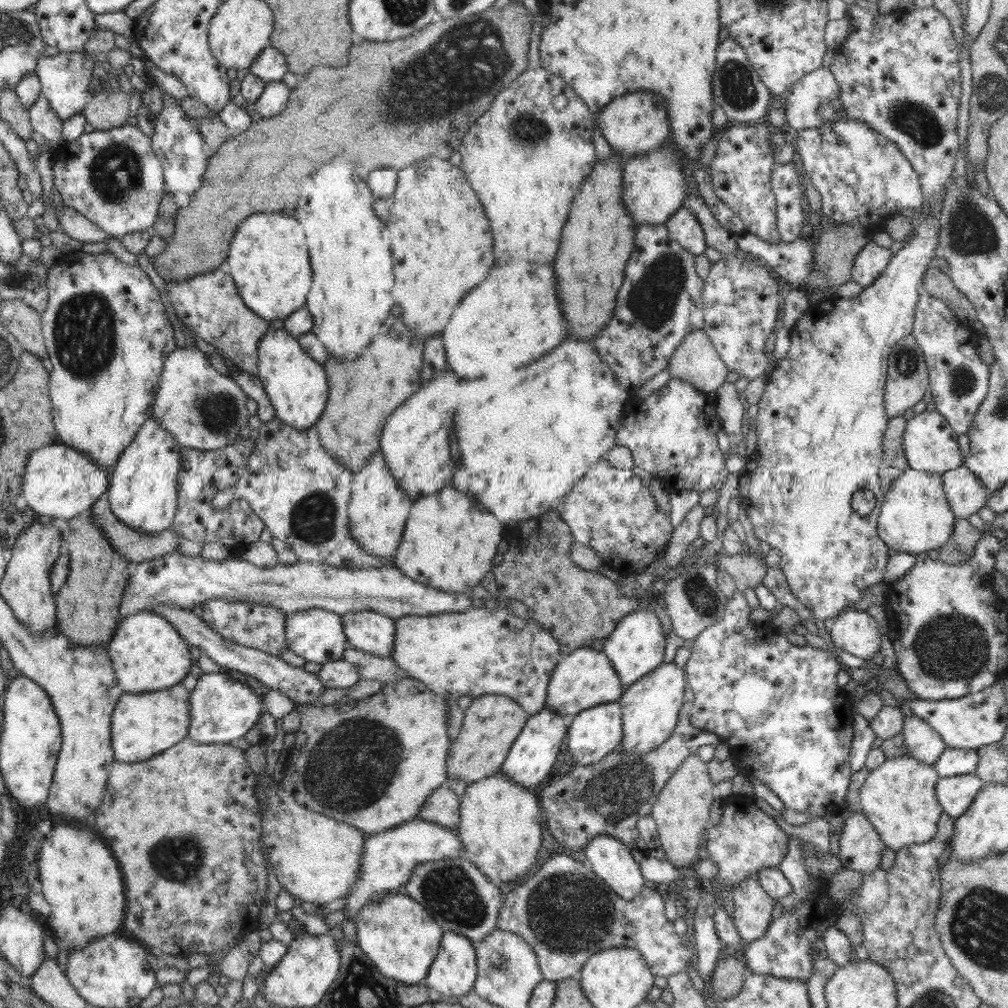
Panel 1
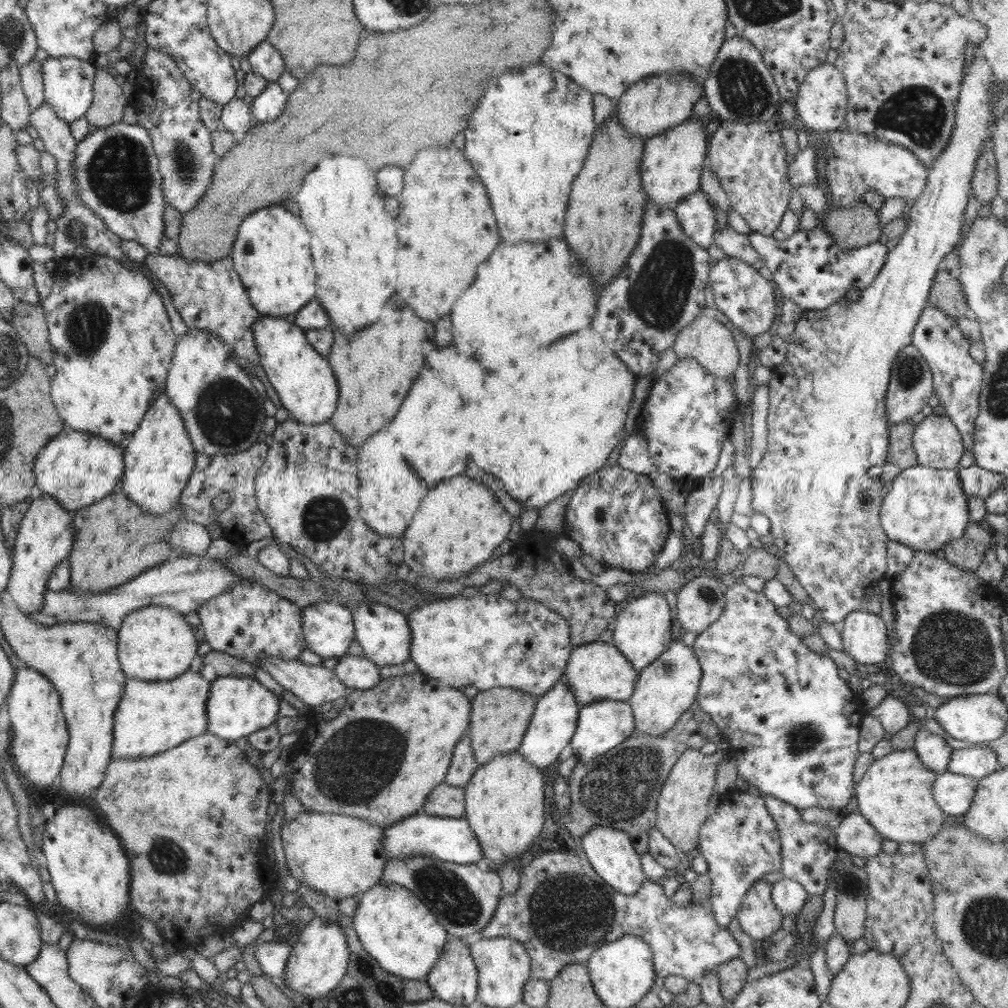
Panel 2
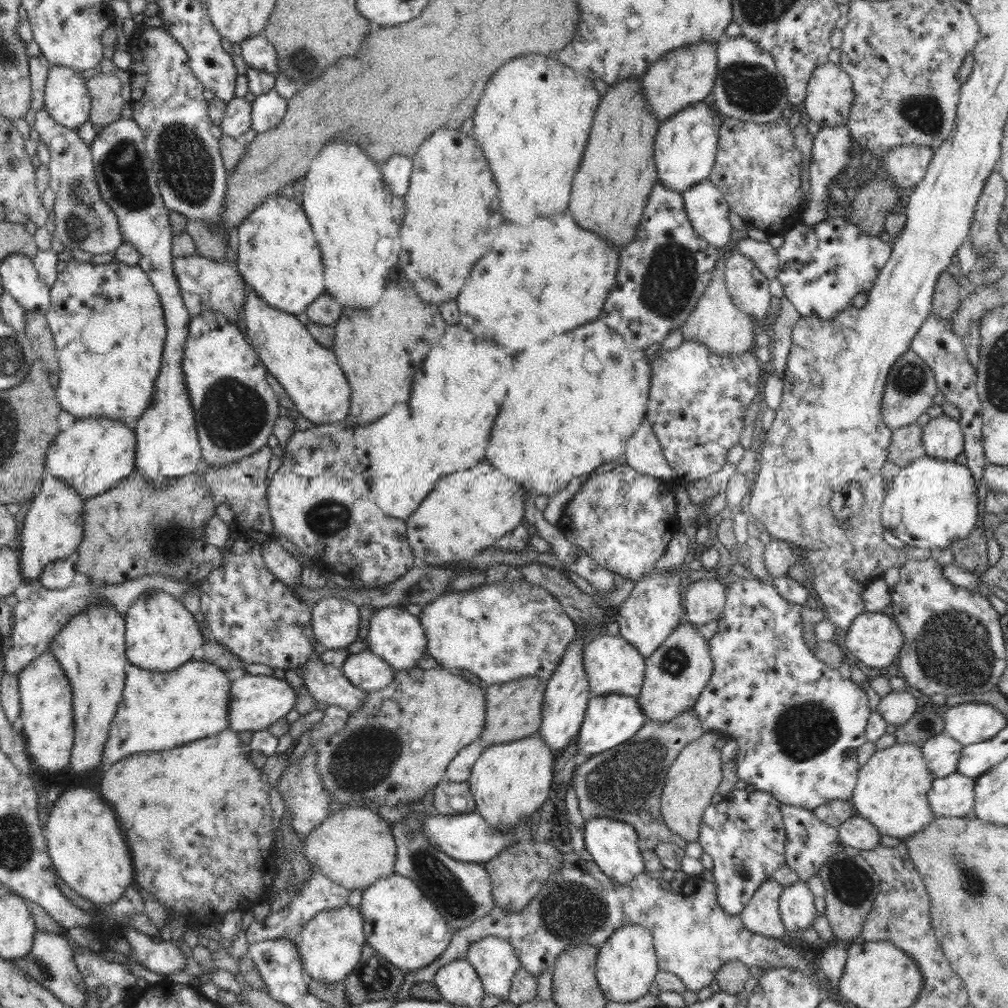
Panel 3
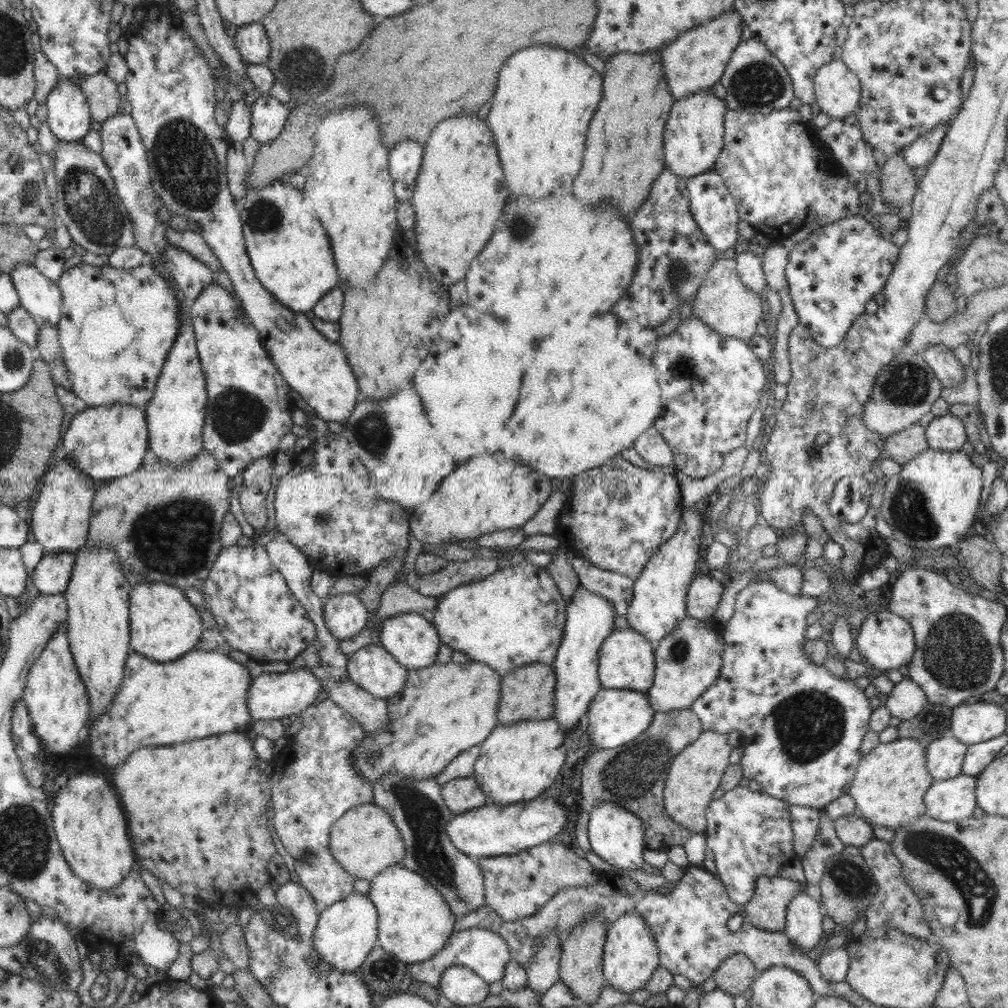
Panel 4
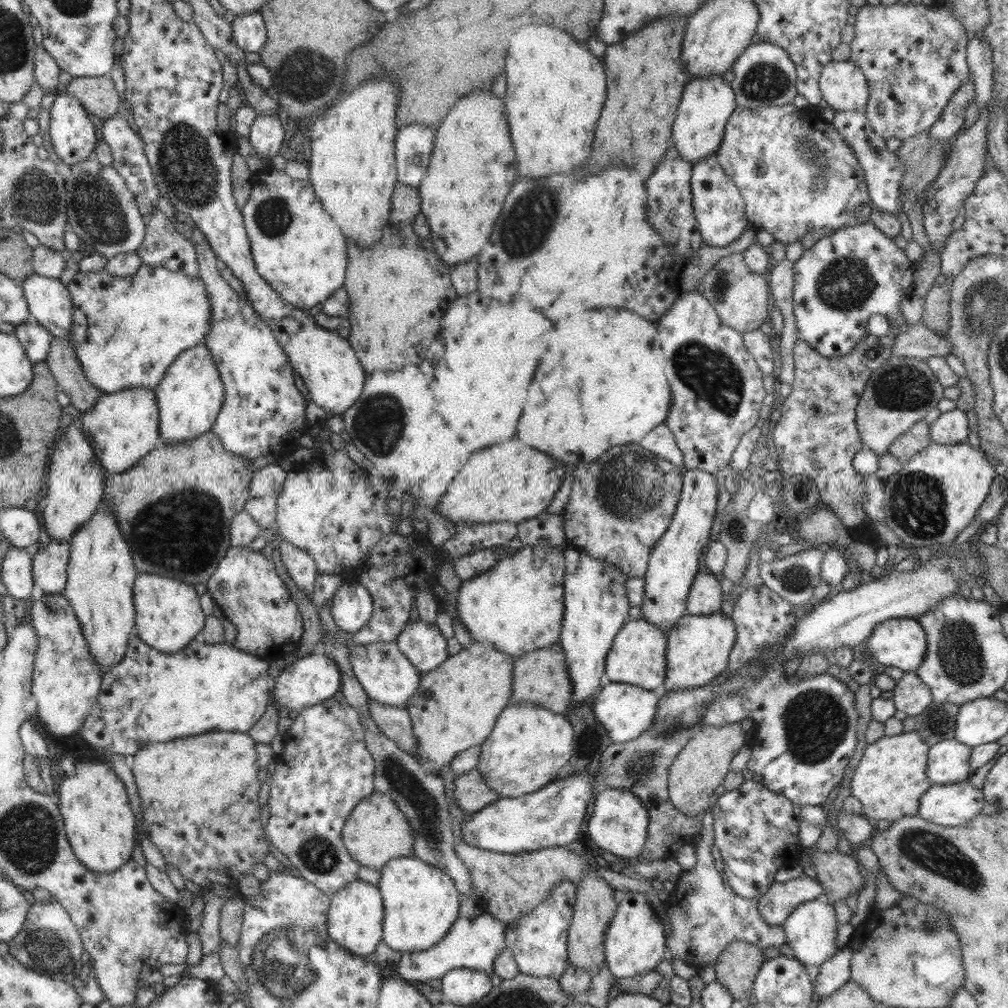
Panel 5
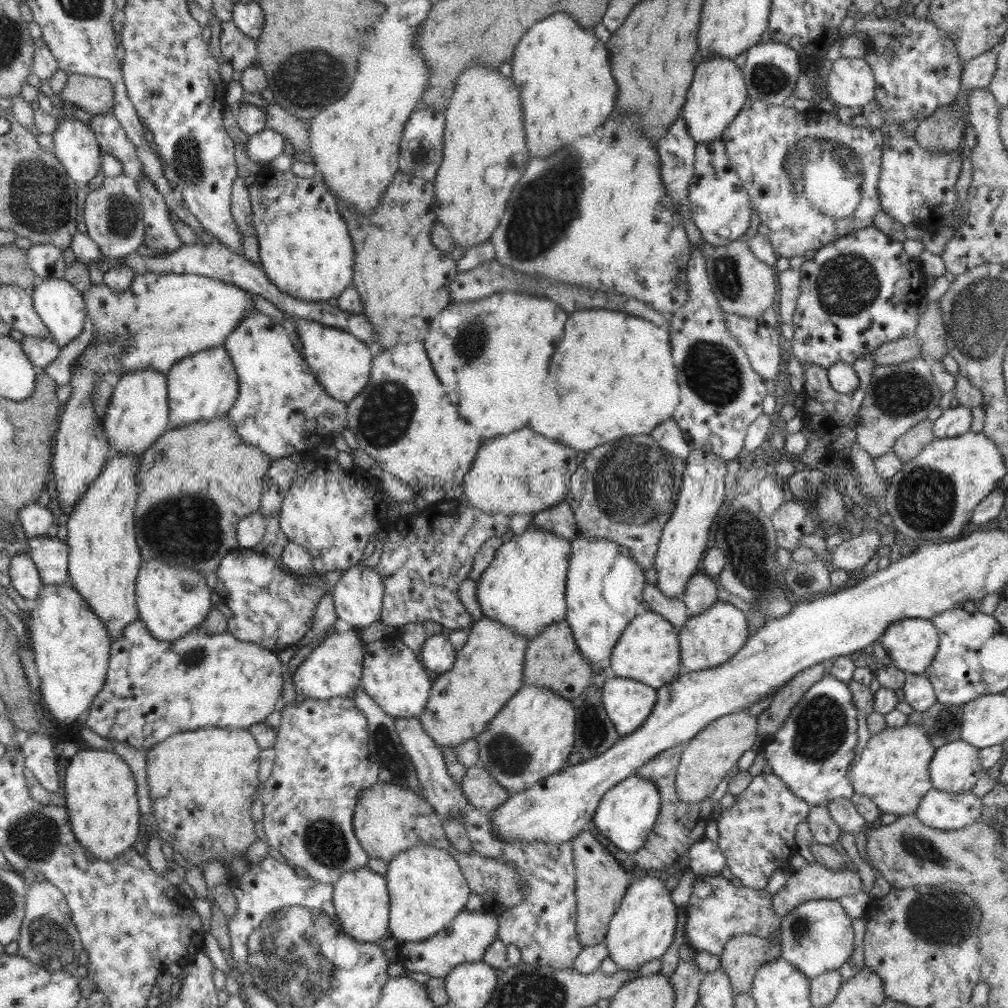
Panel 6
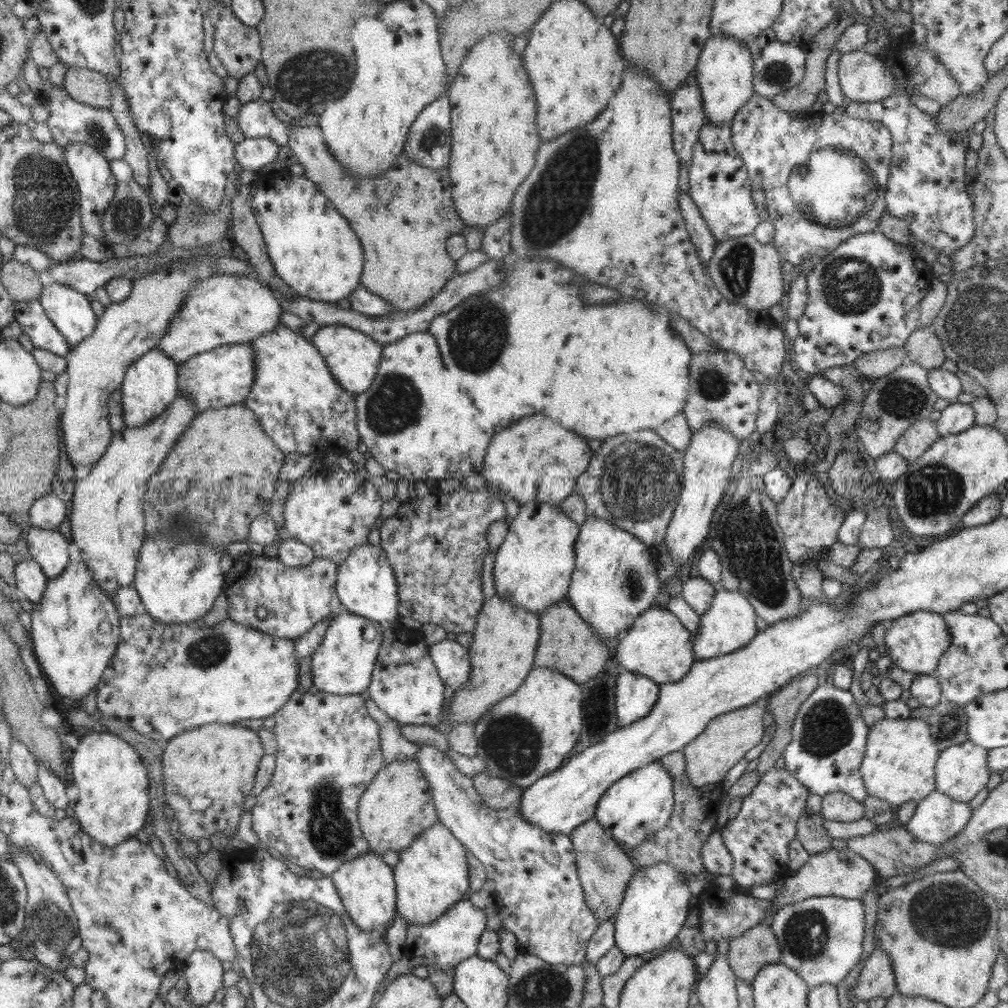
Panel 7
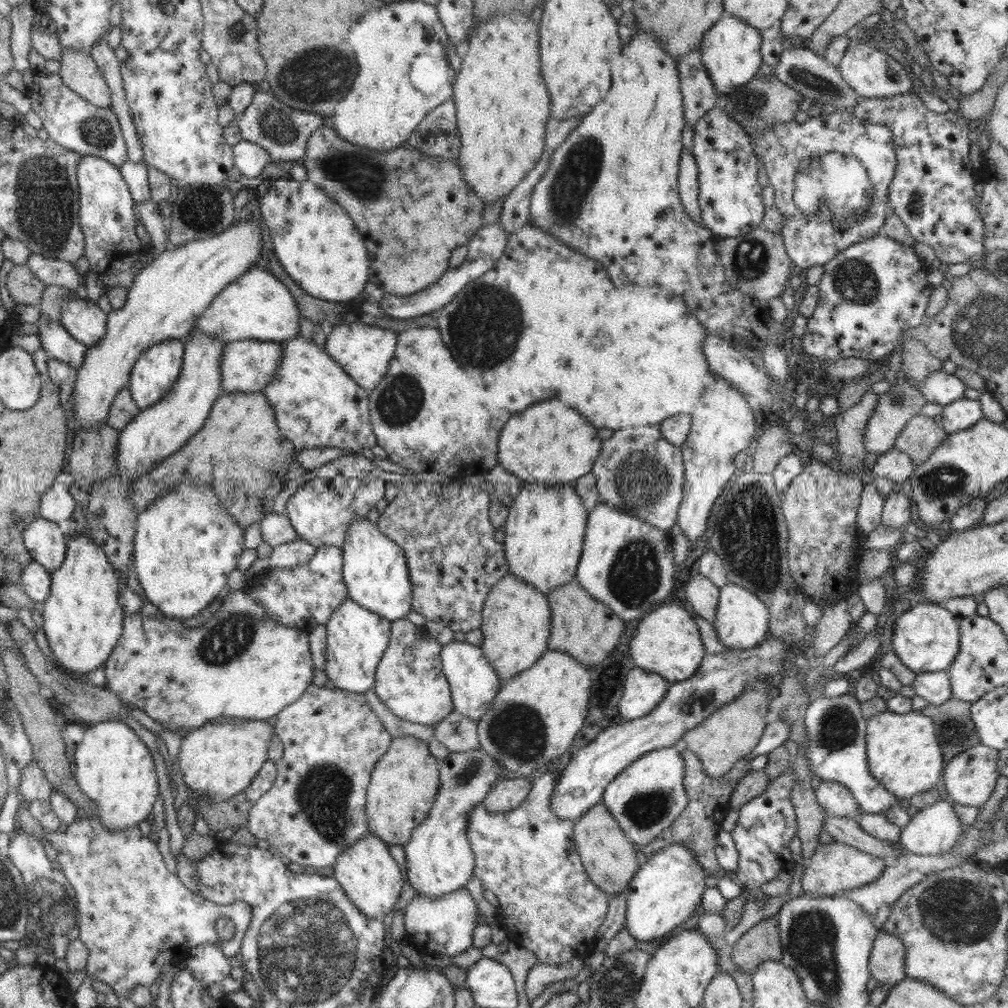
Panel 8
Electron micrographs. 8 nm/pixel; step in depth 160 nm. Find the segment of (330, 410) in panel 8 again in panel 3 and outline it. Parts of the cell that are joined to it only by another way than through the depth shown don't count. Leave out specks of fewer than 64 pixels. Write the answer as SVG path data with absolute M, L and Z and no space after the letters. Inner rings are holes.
M205 310L189 322L188 336L183 350L182 372L196 414L196 429L203 463L222 468L242 457L267 447L267 442L279 417L278 396L266 381L267 368L255 353L247 336L229 323L221 312Z

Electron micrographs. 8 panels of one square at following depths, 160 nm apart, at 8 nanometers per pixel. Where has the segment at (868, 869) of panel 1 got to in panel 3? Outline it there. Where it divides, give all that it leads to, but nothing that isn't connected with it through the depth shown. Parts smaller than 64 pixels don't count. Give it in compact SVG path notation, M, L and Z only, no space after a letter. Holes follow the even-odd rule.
M858 814L846 819L837 829L839 839L845 846L858 850L874 850L879 845L881 832Z

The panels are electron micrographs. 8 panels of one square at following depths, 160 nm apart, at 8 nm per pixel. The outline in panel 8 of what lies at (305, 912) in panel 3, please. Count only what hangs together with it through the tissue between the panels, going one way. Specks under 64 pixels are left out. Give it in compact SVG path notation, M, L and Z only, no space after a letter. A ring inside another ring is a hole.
M315 685L306 688L296 702L285 706L276 715L276 723L273 729L275 730L275 735L282 741L284 752L282 758L275 763L277 766L277 777L273 787L268 792L265 792L254 804L250 804L247 828L255 838L269 842L272 845L272 849L294 868L303 869L306 866L314 866L317 869L328 868L328 866L333 867L336 864L338 855L359 838L362 838L368 831L369 824L367 823L365 811L367 786L370 784L371 772L380 757L386 754L393 736L390 736L382 721L374 714L363 693L348 692L342 689L328 689L326 686L320 688Z

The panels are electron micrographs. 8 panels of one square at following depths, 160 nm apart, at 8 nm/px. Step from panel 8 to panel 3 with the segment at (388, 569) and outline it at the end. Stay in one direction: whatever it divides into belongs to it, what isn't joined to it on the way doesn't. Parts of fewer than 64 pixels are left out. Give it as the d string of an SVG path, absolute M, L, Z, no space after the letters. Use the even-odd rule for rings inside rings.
M322 598L311 609L311 625L317 643L328 650L356 642L359 608L343 598Z

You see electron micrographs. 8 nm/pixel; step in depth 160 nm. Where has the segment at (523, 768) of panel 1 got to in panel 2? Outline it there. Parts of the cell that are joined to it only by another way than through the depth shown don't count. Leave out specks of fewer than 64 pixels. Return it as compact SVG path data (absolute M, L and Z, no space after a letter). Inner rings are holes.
M560 680L552 689L538 698L531 721L517 748L523 758L540 770L560 760L558 756L562 754L562 749L566 748L576 730L580 705L569 688L566 681Z

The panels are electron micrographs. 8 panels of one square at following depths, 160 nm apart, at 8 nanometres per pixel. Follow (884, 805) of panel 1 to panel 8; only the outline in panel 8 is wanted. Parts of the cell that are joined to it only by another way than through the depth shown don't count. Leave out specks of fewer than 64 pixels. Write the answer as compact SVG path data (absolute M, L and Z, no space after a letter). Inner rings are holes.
M888 710L867 719L867 761L871 775L897 798L908 801L914 794L935 791L945 767L932 719L920 711L898 714Z

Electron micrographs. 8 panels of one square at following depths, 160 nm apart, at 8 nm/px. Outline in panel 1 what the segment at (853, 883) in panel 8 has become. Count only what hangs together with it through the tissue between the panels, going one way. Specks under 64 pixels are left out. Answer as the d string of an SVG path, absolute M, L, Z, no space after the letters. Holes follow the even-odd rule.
M746 877L732 892L734 903L733 924L745 944L758 940L766 934L776 901L772 899L758 880Z

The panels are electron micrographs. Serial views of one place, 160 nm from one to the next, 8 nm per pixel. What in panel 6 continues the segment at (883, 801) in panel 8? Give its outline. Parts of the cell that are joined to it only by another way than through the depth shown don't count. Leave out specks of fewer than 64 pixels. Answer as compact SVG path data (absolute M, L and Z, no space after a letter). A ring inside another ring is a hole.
M826 673L794 705L783 725L774 733L774 741L761 749L772 772L781 778L798 798L804 799L811 807L826 805L837 798L849 799L855 790L848 777L848 767L854 758L854 748L858 744L858 725L856 705L852 701L850 688L835 676Z

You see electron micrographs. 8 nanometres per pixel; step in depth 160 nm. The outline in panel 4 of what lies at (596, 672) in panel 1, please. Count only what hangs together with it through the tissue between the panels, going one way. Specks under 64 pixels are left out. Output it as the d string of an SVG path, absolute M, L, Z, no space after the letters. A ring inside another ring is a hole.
M631 628L613 630L598 651L598 674L602 687L636 692L646 692L652 688L655 675L655 656L652 644Z

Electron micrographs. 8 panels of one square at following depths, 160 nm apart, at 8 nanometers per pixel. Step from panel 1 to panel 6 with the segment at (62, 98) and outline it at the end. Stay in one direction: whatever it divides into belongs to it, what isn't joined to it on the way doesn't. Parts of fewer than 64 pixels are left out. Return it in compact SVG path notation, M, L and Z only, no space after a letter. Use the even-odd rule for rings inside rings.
M75 110L57 124L53 143L53 153L72 180L88 184L98 174L104 152L94 133Z

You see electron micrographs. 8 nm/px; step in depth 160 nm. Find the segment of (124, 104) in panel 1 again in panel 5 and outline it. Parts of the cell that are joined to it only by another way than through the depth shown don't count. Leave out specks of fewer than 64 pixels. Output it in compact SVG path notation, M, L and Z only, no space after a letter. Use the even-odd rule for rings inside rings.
M74 77L68 85L59 84L57 92L78 99L88 113L102 121L124 111L111 77Z

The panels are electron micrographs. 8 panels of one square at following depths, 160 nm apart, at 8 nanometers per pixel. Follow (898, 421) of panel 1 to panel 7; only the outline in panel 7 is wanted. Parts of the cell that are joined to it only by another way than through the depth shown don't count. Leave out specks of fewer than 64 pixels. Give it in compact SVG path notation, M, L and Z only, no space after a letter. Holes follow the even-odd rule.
M930 418L918 420L900 436L893 449L898 455L907 460L907 463L914 463L920 455L928 448L931 448L936 440L940 438L936 423Z

